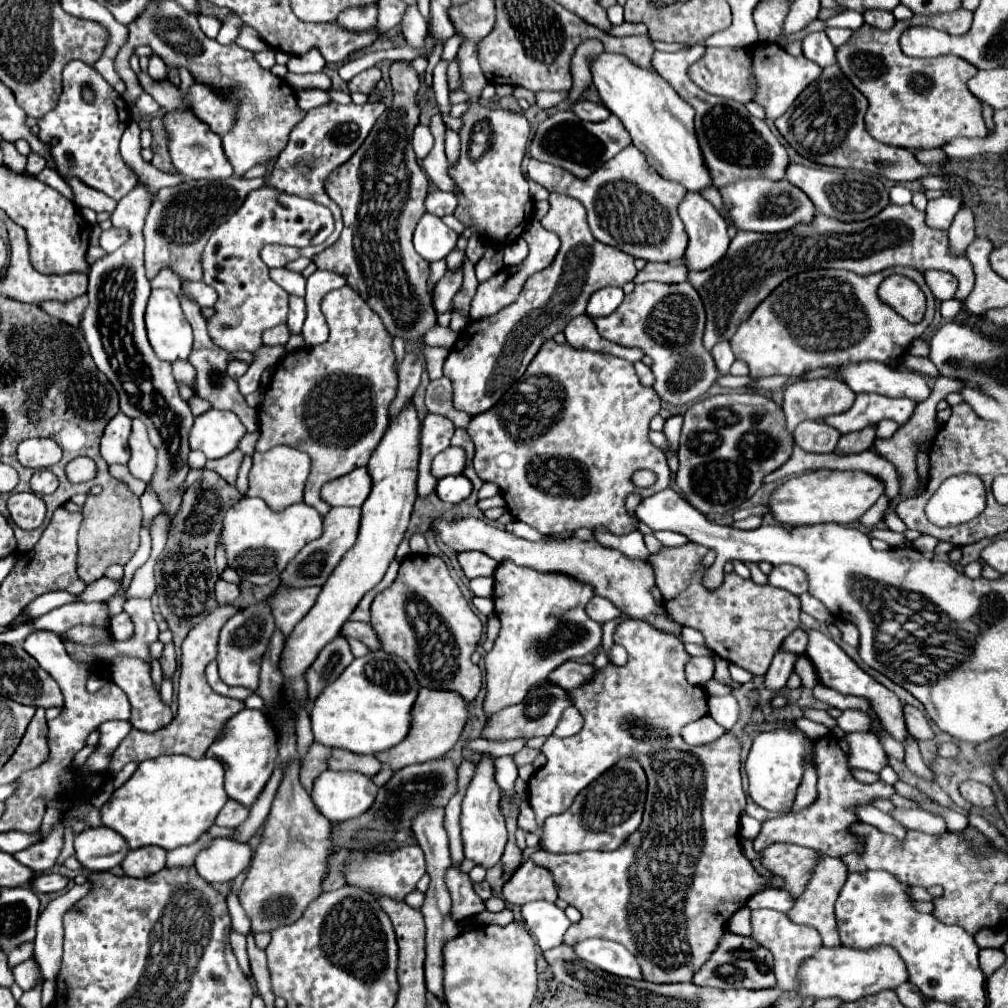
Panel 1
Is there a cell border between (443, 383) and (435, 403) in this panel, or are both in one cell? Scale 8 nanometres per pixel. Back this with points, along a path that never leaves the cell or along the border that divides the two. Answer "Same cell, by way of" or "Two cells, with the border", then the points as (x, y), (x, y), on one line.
Same cell, by way of (445, 393)

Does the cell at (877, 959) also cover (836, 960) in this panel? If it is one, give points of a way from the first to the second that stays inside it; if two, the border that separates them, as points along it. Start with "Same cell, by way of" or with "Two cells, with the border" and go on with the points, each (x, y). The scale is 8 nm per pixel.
Same cell, by way of (856, 960)

